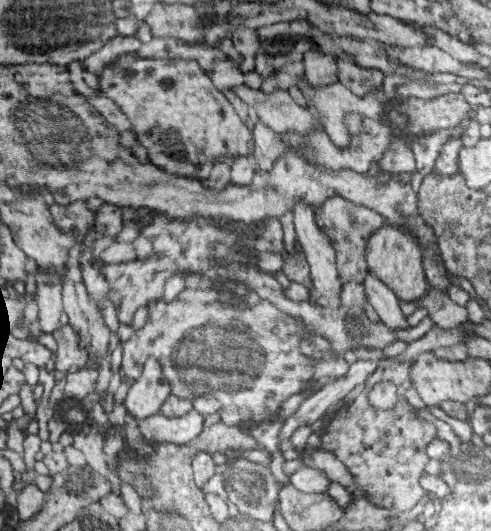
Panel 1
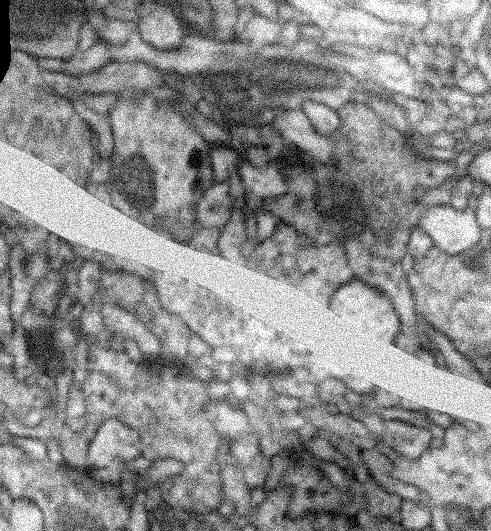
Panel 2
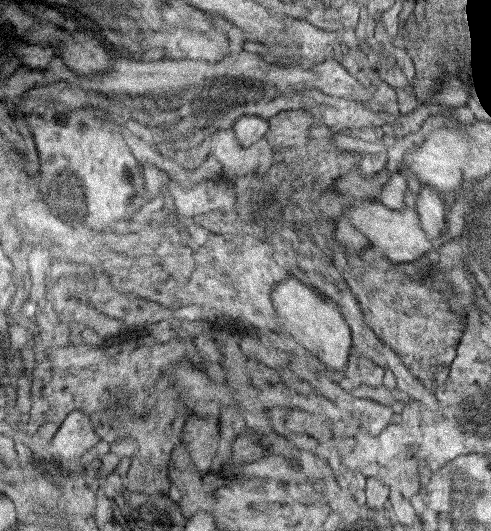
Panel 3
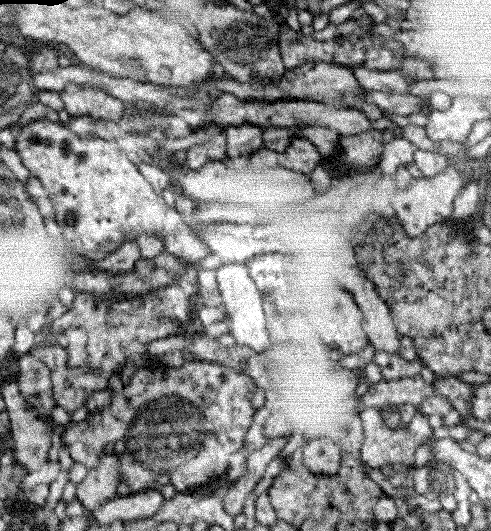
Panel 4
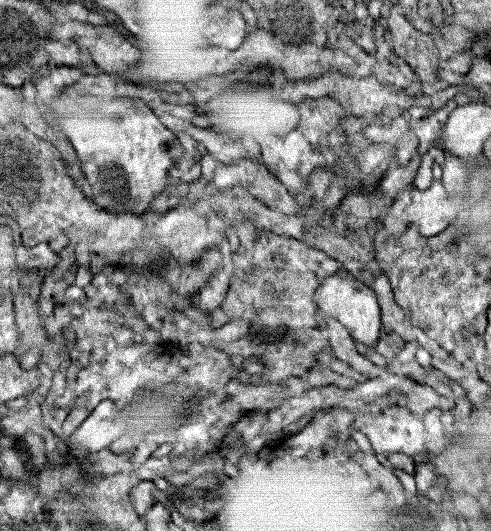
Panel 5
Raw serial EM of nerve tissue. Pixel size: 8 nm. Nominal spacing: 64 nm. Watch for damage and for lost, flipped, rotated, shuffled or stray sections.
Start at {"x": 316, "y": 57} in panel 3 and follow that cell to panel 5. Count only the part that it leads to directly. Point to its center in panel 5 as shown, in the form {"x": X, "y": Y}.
{"x": 291, "y": 14}

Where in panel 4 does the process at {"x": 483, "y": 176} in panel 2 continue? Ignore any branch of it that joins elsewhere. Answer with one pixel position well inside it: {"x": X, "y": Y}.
{"x": 455, "y": 124}

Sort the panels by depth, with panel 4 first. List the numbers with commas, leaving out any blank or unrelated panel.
4, 1, 5, 3, 2

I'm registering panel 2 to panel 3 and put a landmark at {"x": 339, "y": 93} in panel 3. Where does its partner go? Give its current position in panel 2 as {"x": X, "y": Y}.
{"x": 405, "y": 91}

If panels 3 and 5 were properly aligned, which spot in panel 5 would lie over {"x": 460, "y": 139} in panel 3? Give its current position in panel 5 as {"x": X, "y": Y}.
{"x": 484, "y": 113}

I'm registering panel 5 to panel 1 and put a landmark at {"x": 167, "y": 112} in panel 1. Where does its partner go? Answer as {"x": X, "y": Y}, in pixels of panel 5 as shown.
{"x": 113, "y": 148}

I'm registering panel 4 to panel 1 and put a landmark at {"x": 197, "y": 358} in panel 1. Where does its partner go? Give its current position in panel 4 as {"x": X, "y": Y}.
{"x": 153, "y": 436}

